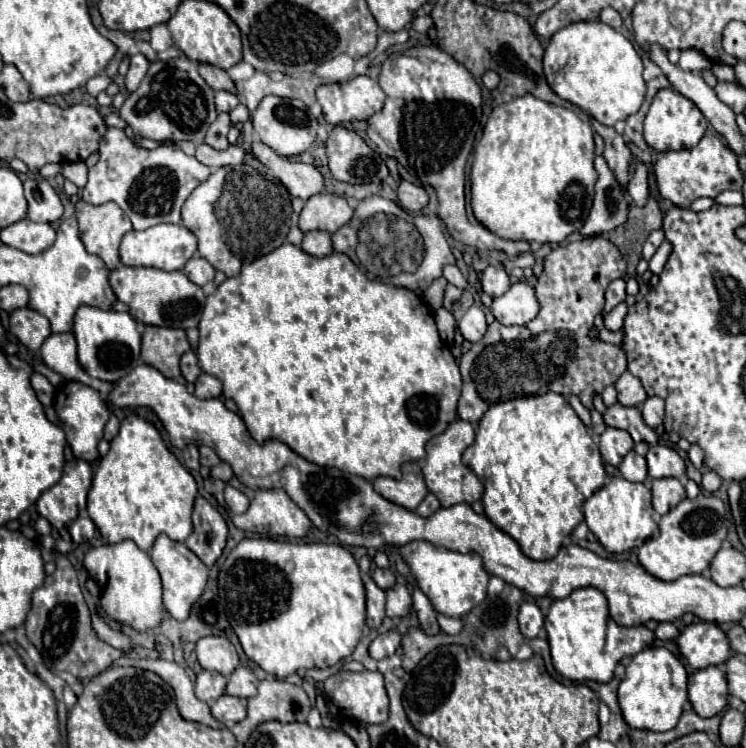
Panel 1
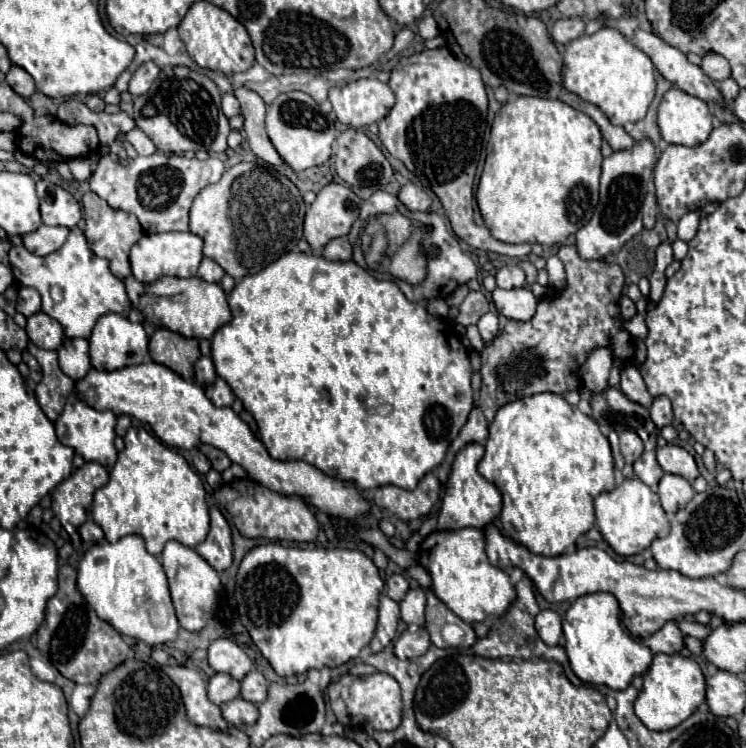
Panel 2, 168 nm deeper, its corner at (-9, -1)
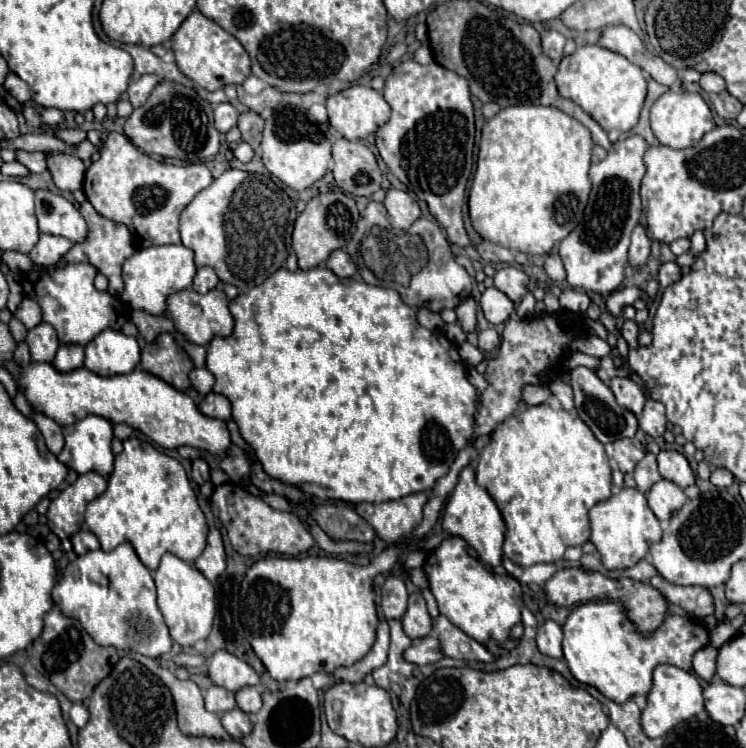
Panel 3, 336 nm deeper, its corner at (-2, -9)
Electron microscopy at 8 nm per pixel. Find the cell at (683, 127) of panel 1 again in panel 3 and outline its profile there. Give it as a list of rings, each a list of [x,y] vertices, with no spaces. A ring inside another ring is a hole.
[[[668,90],[664,92],[652,106],[650,110],[650,122],[654,136],[658,138],[660,144],[670,146],[670,148],[688,148],[694,146],[706,132],[710,132],[716,124],[712,118],[712,112],[704,98],[698,92],[688,92],[688,90]]]

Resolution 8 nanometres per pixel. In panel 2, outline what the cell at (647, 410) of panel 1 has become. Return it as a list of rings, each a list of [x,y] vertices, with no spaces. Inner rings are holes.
[[[665,396],[655,398],[655,400],[653,400],[653,406],[651,406],[649,412],[651,412],[651,420],[655,422],[657,428],[663,428],[663,426],[671,424],[671,420],[673,420],[671,402],[669,402],[669,398],[665,398]]]

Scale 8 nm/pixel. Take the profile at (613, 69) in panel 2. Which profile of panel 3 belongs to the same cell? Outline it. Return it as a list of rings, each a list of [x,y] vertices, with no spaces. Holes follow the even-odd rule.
[[[598,44],[582,46],[574,54],[564,56],[558,66],[556,86],[564,98],[574,100],[606,132],[618,130],[620,134],[630,132],[638,124],[638,116],[646,98],[646,78],[642,70],[624,56]]]

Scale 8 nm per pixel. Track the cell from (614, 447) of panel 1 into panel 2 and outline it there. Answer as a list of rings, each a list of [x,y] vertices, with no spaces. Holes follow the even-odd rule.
[[[633,430],[621,432],[619,442],[621,442],[621,454],[627,464],[633,464],[643,454],[643,442],[637,434],[633,434]]]

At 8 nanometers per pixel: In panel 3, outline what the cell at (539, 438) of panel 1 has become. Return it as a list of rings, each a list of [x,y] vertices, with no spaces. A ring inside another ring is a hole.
[[[538,404],[538,406],[530,406],[526,408],[520,416],[512,416],[508,420],[502,422],[500,430],[492,434],[490,444],[482,450],[480,454],[480,462],[476,468],[476,482],[488,490],[488,494],[494,498],[498,510],[502,512],[502,518],[506,522],[506,540],[504,540],[504,556],[510,558],[514,564],[518,566],[532,566],[532,564],[540,564],[540,562],[558,562],[562,560],[562,554],[568,546],[582,546],[588,538],[590,538],[590,524],[588,524],[588,510],[600,502],[600,500],[608,500],[610,498],[610,490],[612,490],[612,472],[610,472],[610,464],[608,464],[608,456],[604,452],[604,444],[598,442],[594,438],[594,434],[590,434],[590,428],[578,418],[572,416],[566,410],[552,410],[550,406]]]

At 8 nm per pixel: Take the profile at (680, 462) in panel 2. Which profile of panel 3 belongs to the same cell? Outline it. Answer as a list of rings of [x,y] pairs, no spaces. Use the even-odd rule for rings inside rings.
[[[662,450],[658,454],[658,470],[662,478],[678,484],[680,488],[694,484],[694,472],[688,460],[676,450]]]

